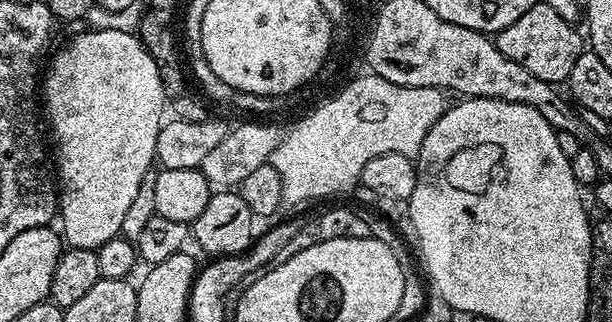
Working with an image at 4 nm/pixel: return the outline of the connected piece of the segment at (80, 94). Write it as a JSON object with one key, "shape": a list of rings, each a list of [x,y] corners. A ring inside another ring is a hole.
{"shape":[[[89,28],[87,32],[70,38],[60,50],[57,48],[51,54],[50,64],[42,77],[42,109],[46,114],[47,128],[48,125],[52,128],[52,137],[56,140],[54,169],[58,174],[58,221],[59,224],[64,224],[64,229],[62,228],[63,240],[74,249],[97,250],[102,243],[121,236],[122,219],[126,216],[126,211],[130,208],[134,195],[138,195],[138,191],[142,187],[142,179],[153,168],[152,165],[156,161],[158,131],[166,120],[166,114],[164,114],[164,109],[166,113],[166,94],[162,87],[162,79],[158,75],[156,61],[148,54],[146,47],[141,43],[139,36],[135,32],[127,33],[126,31],[93,28]]]}

